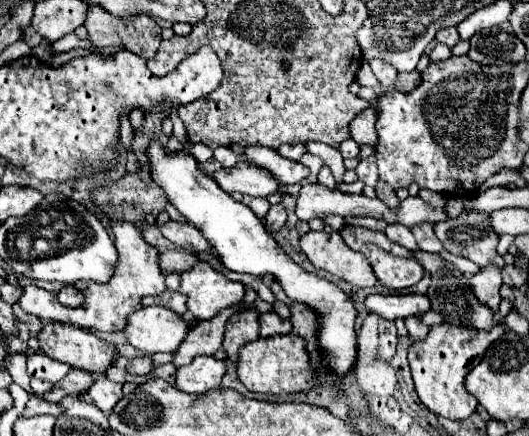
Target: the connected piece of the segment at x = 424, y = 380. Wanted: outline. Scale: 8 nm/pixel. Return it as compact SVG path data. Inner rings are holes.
M503 323L495 331L467 331L463 327L431 327L423 341L413 341L409 345L409 365L415 381L415 391L421 403L435 415L449 419L467 419L475 413L477 399L465 391L465 375L481 361L487 347L501 337Z

